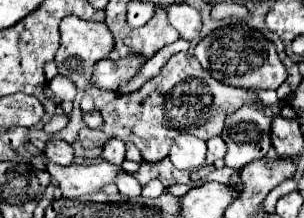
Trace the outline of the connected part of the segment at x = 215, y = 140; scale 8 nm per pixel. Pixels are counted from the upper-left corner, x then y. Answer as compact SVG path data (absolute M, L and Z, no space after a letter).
M212 137L208 139L208 153L206 153L206 163L212 165L214 161L222 159L226 155L226 143L222 141L222 137Z

